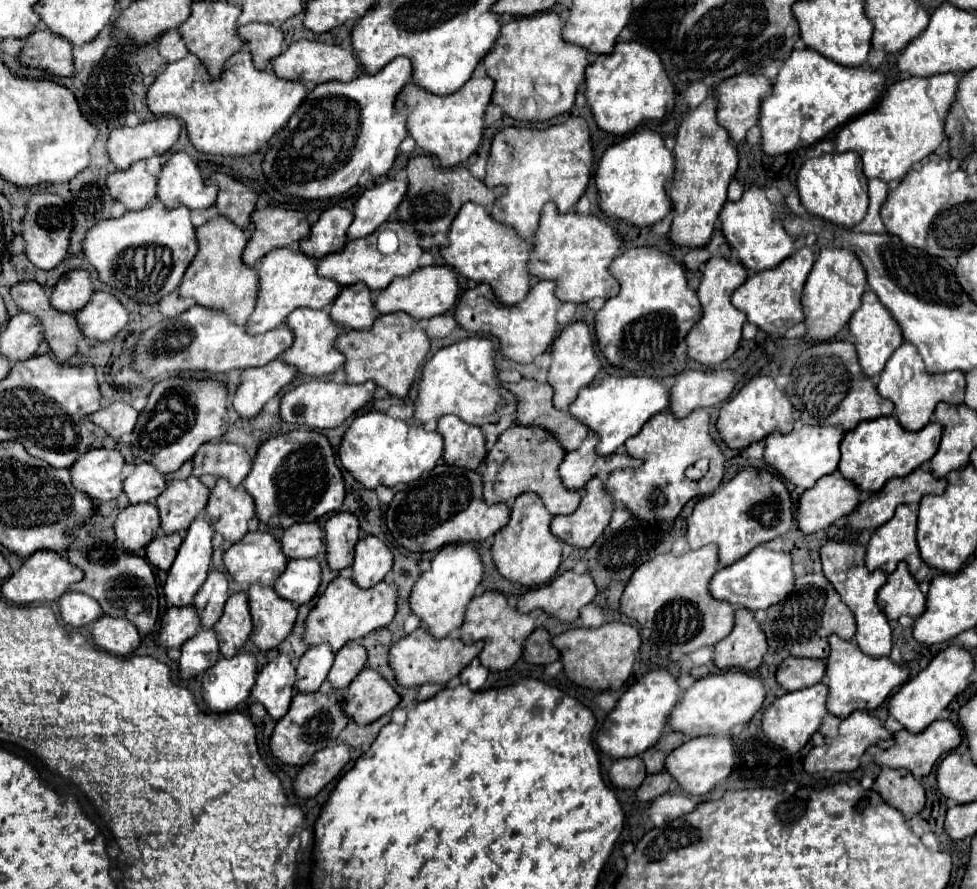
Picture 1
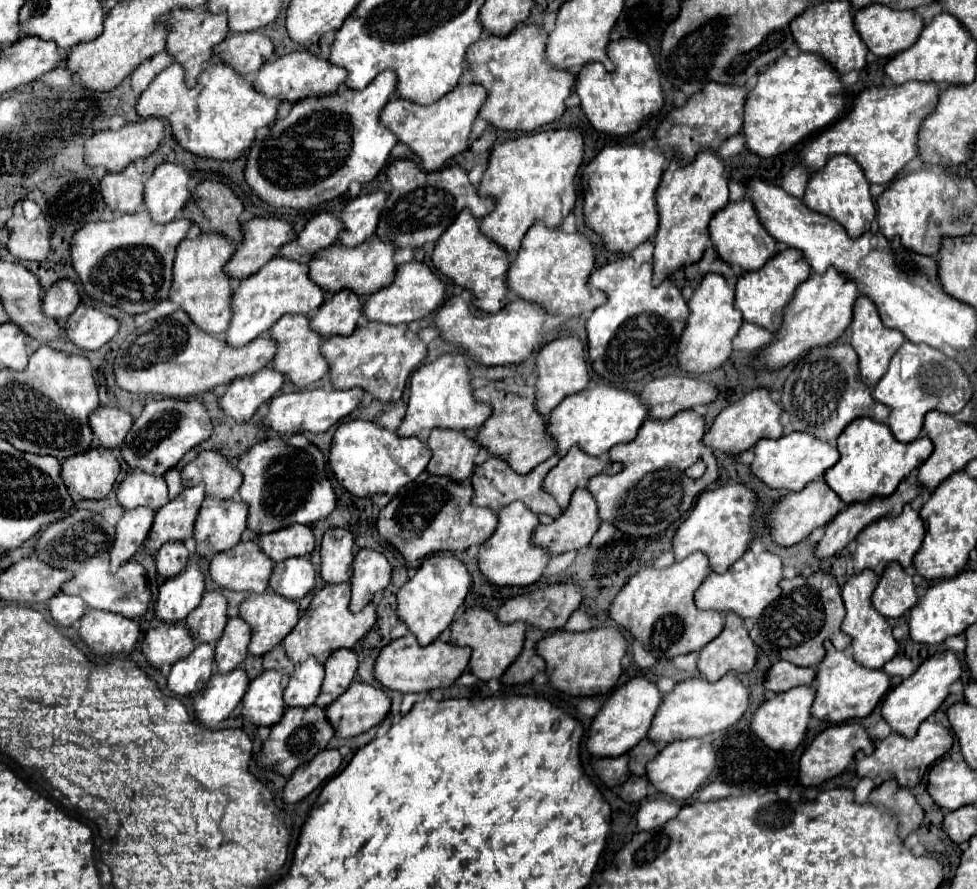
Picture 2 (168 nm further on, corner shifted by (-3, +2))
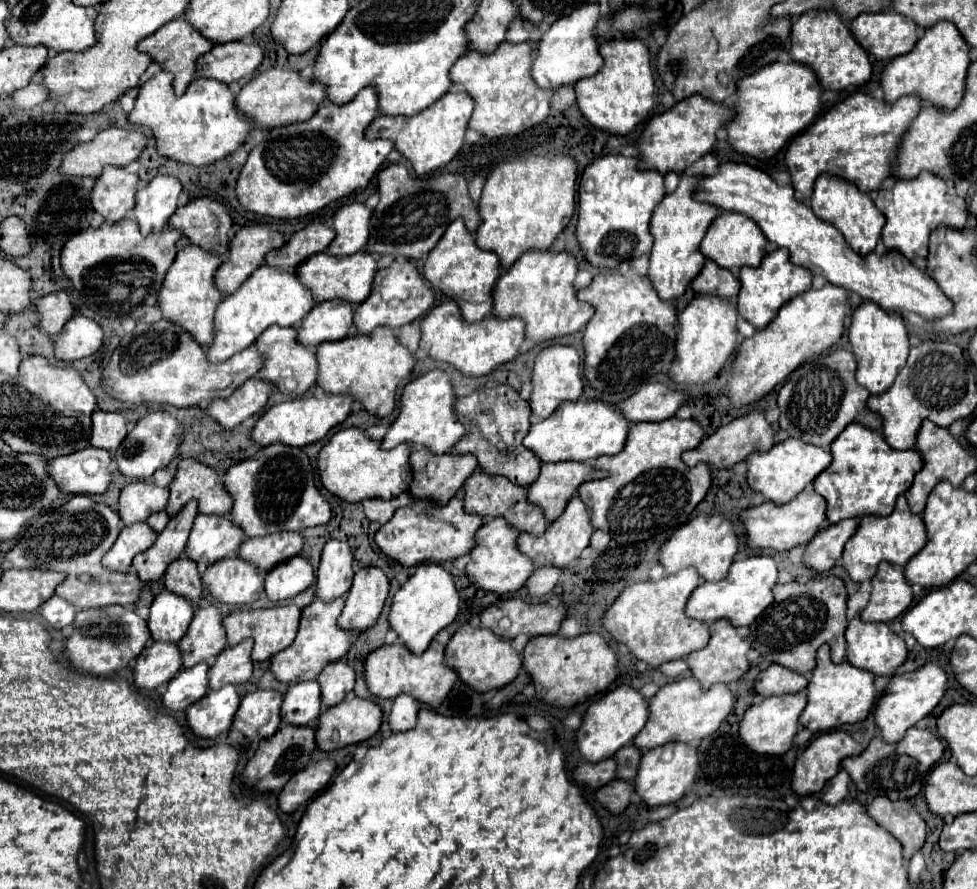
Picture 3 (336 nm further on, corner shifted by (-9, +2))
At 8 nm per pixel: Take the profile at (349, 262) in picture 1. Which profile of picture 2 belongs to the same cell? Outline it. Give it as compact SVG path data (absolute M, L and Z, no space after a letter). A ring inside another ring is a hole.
M376 236L362 242L356 248L334 244L326 250L318 250L318 254L314 254L314 258L308 262L310 278L318 286L322 286L322 290L326 290L326 292L340 292L344 288L350 288L358 296L368 296L394 282L398 266L394 264L392 258L394 258L396 250L398 250L398 246L394 246L394 242L386 242Z

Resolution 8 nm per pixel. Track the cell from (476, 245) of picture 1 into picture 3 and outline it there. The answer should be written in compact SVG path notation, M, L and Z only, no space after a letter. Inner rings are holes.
M456 220L442 234L432 254L424 260L424 278L438 288L446 298L460 306L460 314L466 322L480 322L492 312L492 288L500 276L500 260L488 250L480 250L474 236L466 230L462 220Z

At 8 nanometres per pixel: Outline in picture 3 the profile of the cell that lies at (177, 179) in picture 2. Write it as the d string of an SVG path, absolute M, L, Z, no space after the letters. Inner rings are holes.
M158 174L142 190L136 192L136 206L132 218L138 222L142 234L160 232L178 206L182 184L174 176Z

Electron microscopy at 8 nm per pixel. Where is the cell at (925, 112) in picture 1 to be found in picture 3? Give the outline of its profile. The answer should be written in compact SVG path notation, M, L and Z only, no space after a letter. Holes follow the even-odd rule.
M860 92L832 106L786 148L786 166L792 178L792 188L796 190L796 200L804 202L812 196L814 180L820 174L852 182L862 192L880 188L882 180L892 174L892 158L896 158L898 142L916 118L920 106L922 102L918 96L902 96L894 104L888 104Z

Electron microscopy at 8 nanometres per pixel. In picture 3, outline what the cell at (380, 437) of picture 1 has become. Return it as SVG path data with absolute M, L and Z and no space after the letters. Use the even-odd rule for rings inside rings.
M358 428L338 430L318 452L318 474L322 486L344 502L362 502L366 498L392 500L408 490L412 482L410 472L410 446L398 444L392 450L382 450L378 442L372 442L366 432Z

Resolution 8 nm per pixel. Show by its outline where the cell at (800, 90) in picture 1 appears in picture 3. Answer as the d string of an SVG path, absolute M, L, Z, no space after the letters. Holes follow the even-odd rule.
M774 62L756 70L756 74L740 78L736 94L732 104L732 108L736 108L736 118L724 126L728 134L726 140L738 154L758 160L772 158L796 134L806 130L816 120L822 106L820 82L808 66L798 62Z

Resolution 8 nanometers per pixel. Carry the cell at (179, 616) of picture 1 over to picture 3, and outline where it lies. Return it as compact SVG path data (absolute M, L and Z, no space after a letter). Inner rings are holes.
M150 642L136 660L134 686L142 690L154 690L170 682L180 666L180 648L172 642Z

